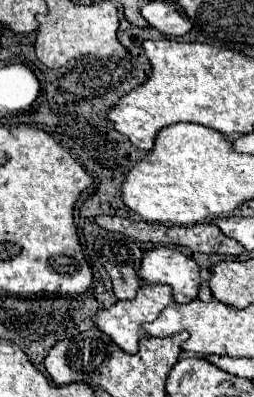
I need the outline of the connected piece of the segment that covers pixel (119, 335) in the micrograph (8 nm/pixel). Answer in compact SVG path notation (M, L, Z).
M142 285L136 293L134 299L130 301L116 301L112 307L108 309L102 309L96 313L96 317L92 319L94 325L106 333L122 351L126 353L134 353L138 351L138 341L140 341L140 329L142 329L142 323L148 323L148 321L154 321L160 311L164 307L168 307L172 303L172 291L170 287L166 285Z

